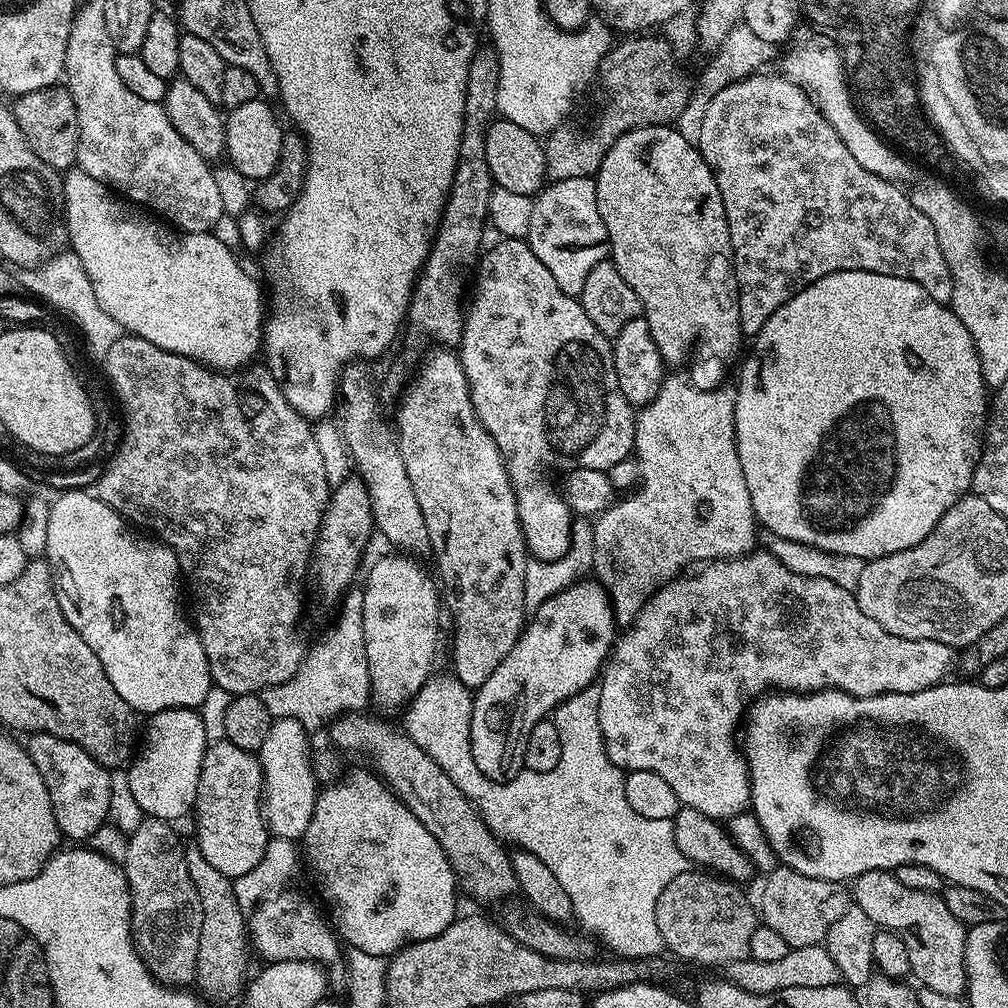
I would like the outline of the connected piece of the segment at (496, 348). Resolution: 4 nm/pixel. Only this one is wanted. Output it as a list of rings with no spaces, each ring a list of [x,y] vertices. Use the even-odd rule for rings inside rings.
[[[500,238],[496,245],[489,250],[485,251],[483,255],[479,257],[478,265],[480,269],[476,272],[476,293],[472,296],[472,305],[470,303],[466,308],[466,315],[464,317],[464,328],[461,330],[461,338],[458,343],[458,355],[460,357],[460,365],[462,370],[466,374],[466,382],[468,383],[468,389],[470,390],[470,398],[472,399],[472,405],[476,411],[476,417],[482,422],[484,429],[489,432],[494,438],[494,442],[498,446],[498,450],[502,454],[504,459],[504,465],[508,471],[508,477],[512,483],[512,489],[516,495],[516,505],[518,506],[518,518],[520,519],[520,529],[524,535],[524,547],[535,559],[545,561],[563,560],[568,556],[568,547],[572,544],[572,520],[574,521],[574,513],[569,508],[568,503],[565,502],[561,489],[552,485],[552,438],[544,436],[544,430],[538,430],[538,422],[536,422],[536,430],[532,430],[532,420],[530,420],[530,368],[538,368],[538,364],[542,364],[542,354],[546,350],[546,346],[552,346],[552,354],[568,340],[572,338],[602,338],[602,354],[606,354],[606,368],[614,366],[614,358],[612,357],[612,344],[609,337],[603,336],[598,330],[598,326],[594,326],[594,322],[590,322],[590,318],[586,318],[586,310],[582,310],[579,299],[571,296],[570,294],[562,294],[561,288],[558,287],[558,282],[554,282],[554,278],[550,274],[550,270],[546,270],[546,266],[542,266],[542,262],[538,262],[538,254],[534,254],[534,250],[530,250],[527,239],[509,239]],[[526,305],[532,308],[530,314],[529,328],[522,323],[522,316],[520,314],[522,306]]]

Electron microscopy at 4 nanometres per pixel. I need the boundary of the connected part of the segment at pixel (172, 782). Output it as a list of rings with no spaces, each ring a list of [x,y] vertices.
[[[167,708],[151,713],[147,720],[148,729],[145,732],[143,729],[142,743],[126,768],[128,792],[145,817],[177,822],[193,811],[202,758],[210,741],[195,708]]]

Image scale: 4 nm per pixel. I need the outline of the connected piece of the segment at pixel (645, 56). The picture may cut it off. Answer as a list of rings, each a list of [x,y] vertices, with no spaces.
[[[656,34],[629,35],[613,52],[603,53],[598,81],[604,87],[604,109],[596,120],[596,128],[579,132],[576,128],[561,126],[547,135],[543,146],[549,181],[595,177],[602,158],[622,134],[635,128],[649,128],[655,124],[672,126],[677,123],[690,97],[688,76],[672,57],[673,49],[669,41],[663,35],[652,35]]]

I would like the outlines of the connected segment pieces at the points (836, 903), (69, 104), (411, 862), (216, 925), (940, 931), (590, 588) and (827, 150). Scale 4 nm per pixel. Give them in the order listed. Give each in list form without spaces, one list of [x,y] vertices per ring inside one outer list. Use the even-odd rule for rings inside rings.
[[[777,866],[767,873],[764,893],[758,900],[758,912],[762,923],[786,938],[789,948],[824,944],[830,926],[846,914],[850,907],[850,892],[841,881],[826,878],[810,878],[798,874],[792,868]]]
[[[55,84],[42,90],[27,92],[13,101],[11,109],[24,136],[32,141],[35,153],[47,165],[64,172],[77,163],[76,150],[79,144],[77,112],[67,87]]]
[[[367,767],[364,768],[356,768],[348,777],[345,775],[343,778],[336,780],[335,783],[319,789],[316,805],[314,806],[314,814],[310,818],[310,826],[305,830],[302,837],[302,852],[303,855],[304,852],[308,855],[308,864],[312,867],[313,874],[320,879],[320,884],[324,887],[325,894],[333,900],[330,920],[341,941],[348,948],[366,950],[366,954],[388,958],[399,952],[401,948],[405,948],[407,944],[416,944],[418,941],[425,940],[426,938],[440,936],[442,930],[446,930],[446,926],[450,926],[453,920],[457,919],[456,896],[458,897],[458,885],[454,870],[450,866],[442,846],[438,846],[438,838],[434,838],[434,834],[430,834],[430,830],[426,830],[426,826],[422,822],[418,822],[418,818],[414,818],[414,814],[410,809],[376,775],[375,771],[369,770]]]
[[[185,847],[184,857],[190,878],[194,882],[194,890],[198,890],[198,898],[202,902],[202,930],[198,938],[198,966],[194,984],[199,995],[209,1001],[228,1000],[246,984],[244,975],[248,972],[248,952],[250,953],[246,912],[234,894],[232,880],[218,874],[218,870],[214,870],[214,866],[210,866],[206,858],[202,858],[200,848]]]
[[[870,870],[856,877],[850,892],[855,907],[862,909],[873,924],[897,932],[902,942],[906,942],[906,950],[910,950],[911,975],[917,976],[923,987],[942,994],[965,995],[968,979],[964,951],[968,934],[966,925],[950,914],[943,895],[904,886],[888,870]]]
[[[581,579],[538,605],[527,617],[524,631],[514,642],[510,654],[498,662],[498,670],[494,670],[494,674],[490,674],[490,678],[486,678],[472,696],[469,736],[478,770],[482,770],[486,778],[503,781],[509,775],[508,767],[512,760],[523,761],[533,726],[554,713],[564,700],[597,683],[617,639],[618,625],[612,601],[607,590],[595,579]]]
[[[755,74],[743,77],[741,80],[728,84],[724,89],[718,90],[710,98],[703,115],[702,138],[699,142],[700,153],[710,166],[714,174],[714,182],[718,182],[718,190],[722,194],[722,206],[726,210],[726,222],[730,230],[730,242],[732,243],[732,267],[736,269],[736,289],[738,290],[738,302],[740,303],[740,331],[745,337],[754,338],[766,326],[766,322],[779,310],[784,303],[794,294],[798,294],[806,286],[818,282],[818,278],[826,278],[826,274],[845,272],[846,270],[862,270],[874,274],[886,274],[897,276],[918,282],[930,298],[934,298],[939,304],[948,304],[952,298],[954,282],[950,274],[950,266],[946,266],[946,254],[942,254],[942,246],[938,246],[938,234],[934,234],[934,226],[930,226],[930,218],[914,206],[911,195],[903,192],[899,183],[882,178],[878,174],[872,174],[846,150],[846,142],[830,126],[827,118],[816,107],[816,101],[804,91],[800,85],[789,80],[783,74],[777,76],[762,76]]]

